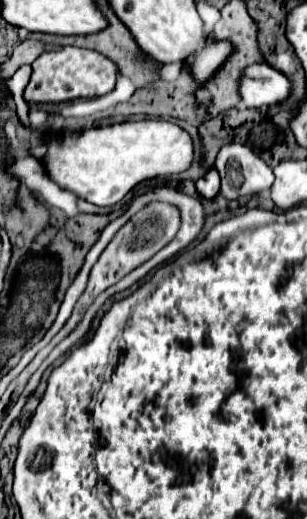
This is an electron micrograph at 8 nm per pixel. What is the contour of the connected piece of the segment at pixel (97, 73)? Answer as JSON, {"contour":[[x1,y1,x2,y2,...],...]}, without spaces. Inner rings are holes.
{"contour":[[64,46,62,50,46,52,46,54,38,56,32,62,32,70,34,70,32,78,24,90,26,104,60,104,60,102,68,102,68,100,76,100,76,98,96,98,96,96,112,92,118,82,118,66,108,56,104,56,96,50,74,48,74,46]]}

